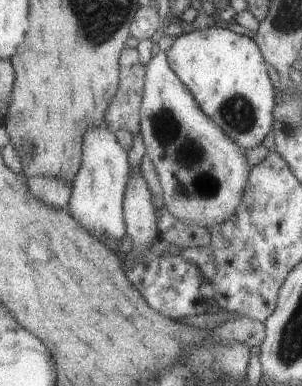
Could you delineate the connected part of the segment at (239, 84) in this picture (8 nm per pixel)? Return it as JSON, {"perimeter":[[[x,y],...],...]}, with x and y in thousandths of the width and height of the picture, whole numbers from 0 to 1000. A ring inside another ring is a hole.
{"perimeter":[[[719,65],[603,85],[550,132],[566,179],[629,231],[649,269],[689,298],[738,345],[752,347],[808,389],[864,376],[871,358],[904,337],[907,277],[917,231],[884,192],[884,163],[851,109],[818,93]]]}

